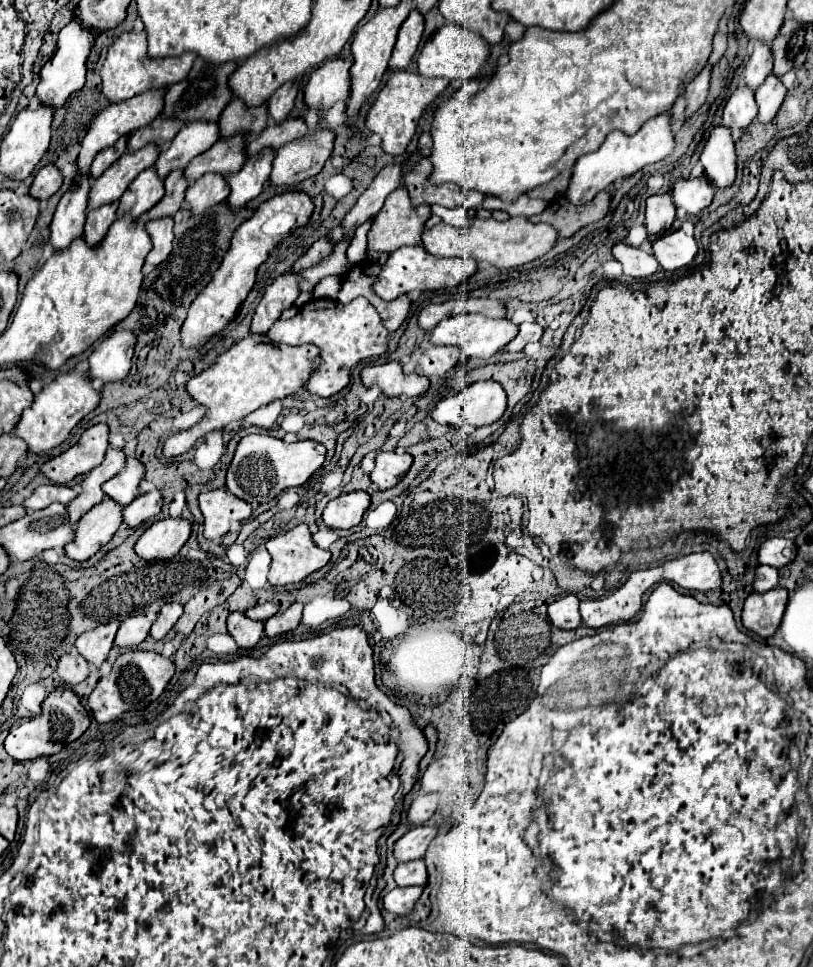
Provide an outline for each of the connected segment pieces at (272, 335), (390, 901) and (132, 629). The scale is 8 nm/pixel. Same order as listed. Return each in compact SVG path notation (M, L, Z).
M312 297L300 311L296 317L292 319L278 319L266 333L266 337L270 339L270 343L276 343L276 345L316 345L320 349L320 359L322 363L310 373L310 379L306 381L306 389L312 393L312 395L318 395L318 397L332 397L336 393L340 393L348 381L350 381L350 369L364 361L364 359L370 359L370 357L378 357L378 355L384 355L388 351L388 331L386 327L382 325L380 321L380 315L378 311L374 311L374 307L370 307L368 301L352 301L350 305L342 305L338 301L330 301L330 299L316 299Z
M396 887L384 897L384 907L394 915L406 915L414 909L424 887Z
M134 615L126 621L120 623L118 635L116 635L116 645L140 645L148 635L150 635L150 625L152 621L146 615Z

